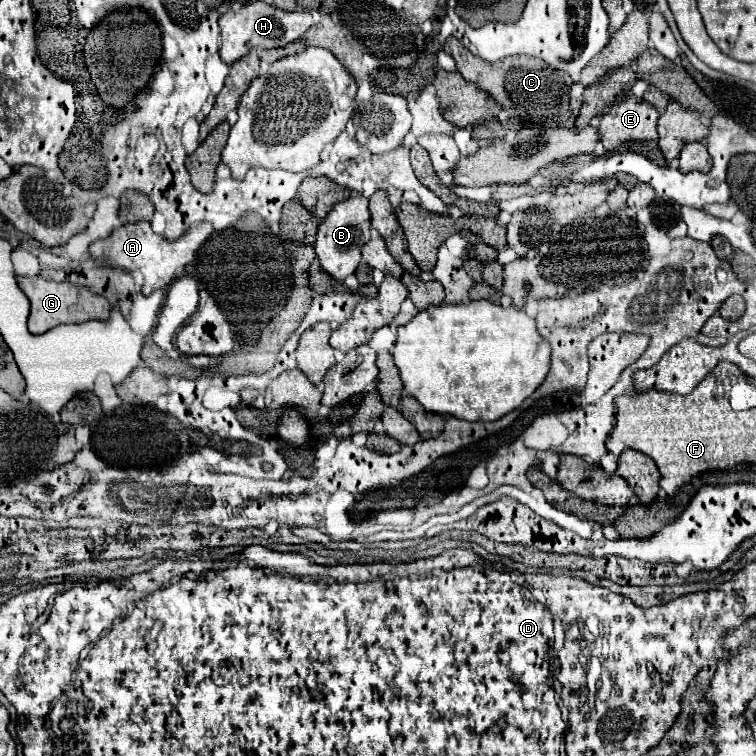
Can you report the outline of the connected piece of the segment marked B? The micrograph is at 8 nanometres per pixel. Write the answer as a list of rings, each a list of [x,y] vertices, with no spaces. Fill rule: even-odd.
[[[356,196],[356,198],[348,198],[340,204],[336,204],[328,216],[322,220],[322,224],[318,226],[318,234],[316,234],[316,256],[320,260],[320,266],[336,280],[344,280],[346,276],[354,274],[356,266],[360,264],[360,256],[362,256],[362,248],[364,244],[370,240],[370,212],[368,212],[368,198],[364,196]]]

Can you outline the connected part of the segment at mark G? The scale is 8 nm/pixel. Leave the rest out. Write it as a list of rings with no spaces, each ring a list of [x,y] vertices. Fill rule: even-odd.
[[[18,276],[18,286],[20,290],[28,296],[30,300],[30,318],[28,318],[28,328],[32,334],[42,334],[58,324],[82,324],[88,320],[106,320],[110,310],[108,310],[108,300],[94,294],[90,288],[78,288],[68,282],[54,282],[54,280],[44,280],[40,276]]]

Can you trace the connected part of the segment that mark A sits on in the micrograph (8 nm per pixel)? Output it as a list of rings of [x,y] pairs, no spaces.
[[[136,222],[136,224],[124,224],[120,228],[116,228],[108,238],[104,240],[96,240],[90,246],[90,254],[94,258],[102,258],[104,254],[108,256],[108,266],[118,266],[118,268],[126,268],[126,270],[140,270],[144,276],[144,284],[142,284],[142,294],[152,294],[158,288],[168,288],[176,278],[178,272],[186,268],[186,264],[190,264],[198,252],[198,248],[206,242],[206,238],[214,232],[210,222],[202,222],[196,228],[190,228],[186,234],[182,234],[178,240],[170,242],[164,236],[152,232],[150,222]]]

